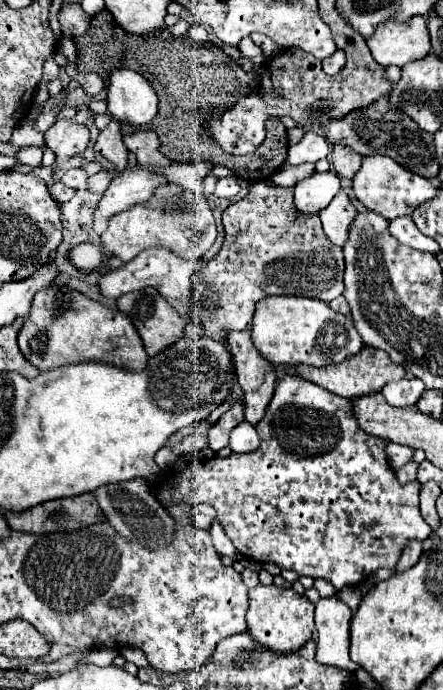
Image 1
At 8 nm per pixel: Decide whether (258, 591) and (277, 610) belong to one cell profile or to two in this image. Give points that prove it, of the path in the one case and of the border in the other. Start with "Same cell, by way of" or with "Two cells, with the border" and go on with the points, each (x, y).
Same cell, by way of (270, 598)

